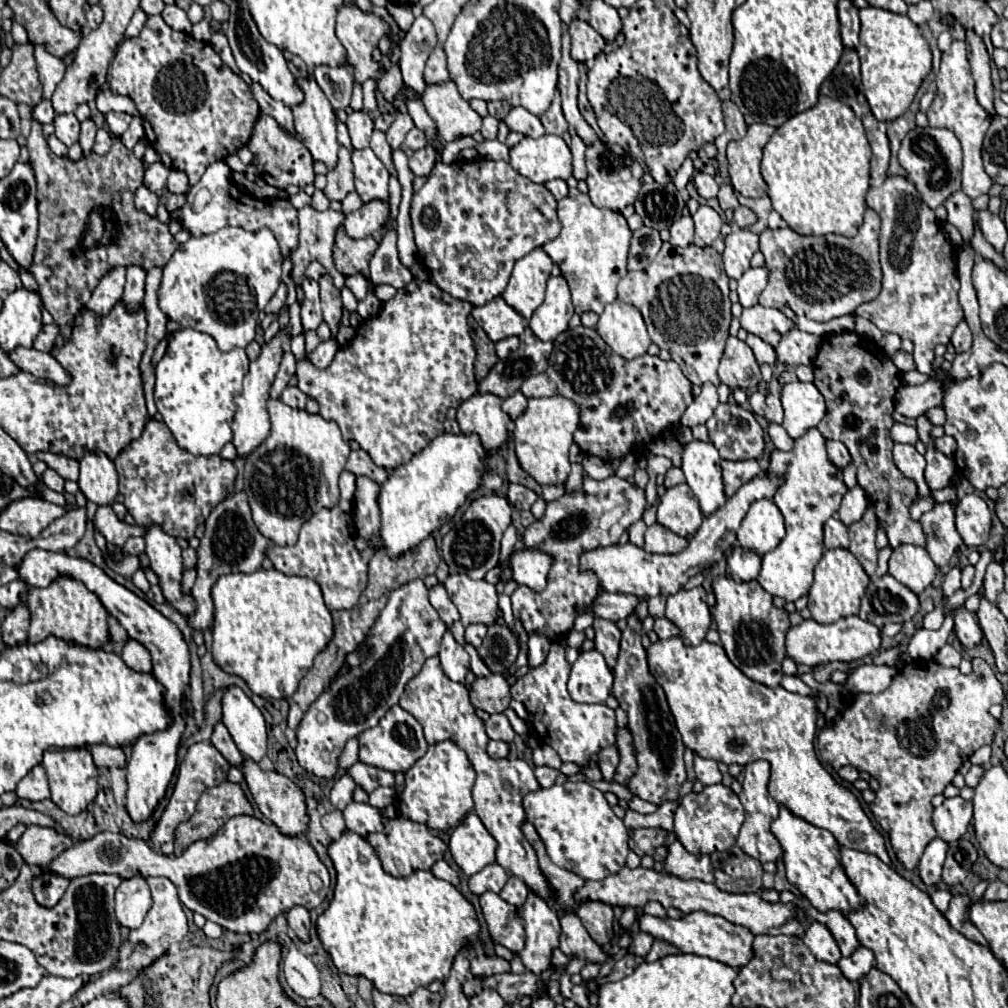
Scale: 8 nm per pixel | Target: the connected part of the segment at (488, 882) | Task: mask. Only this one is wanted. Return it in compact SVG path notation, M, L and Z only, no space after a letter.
M491 863L483 871L469 877L469 889L475 895L483 895L487 891L499 893L501 887L507 883L507 879L509 879L507 871L499 863Z

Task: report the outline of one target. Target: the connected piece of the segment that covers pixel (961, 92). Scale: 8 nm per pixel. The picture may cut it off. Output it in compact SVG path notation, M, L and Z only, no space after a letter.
M955 39L951 49L943 53L941 69L939 69L935 81L937 81L937 93L929 107L929 115L927 115L929 125L949 129L959 139L961 149L963 149L963 191L971 199L975 199L975 197L987 193L989 187L993 185L989 175L985 175L983 161L981 161L981 145L983 145L985 131L989 129L989 123L991 123L991 115L975 99L975 87L973 87L973 77L969 71L965 41Z

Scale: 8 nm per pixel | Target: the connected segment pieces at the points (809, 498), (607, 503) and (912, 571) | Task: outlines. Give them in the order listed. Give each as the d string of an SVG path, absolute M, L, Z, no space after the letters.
M809 429L801 439L797 439L791 451L775 449L767 471L783 479L773 495L773 503L785 517L787 535L773 551L763 555L757 581L767 593L785 601L797 601L809 593L813 583L813 567L823 555L823 525L833 513L837 513L847 487L843 483L841 469L829 461L825 439L817 429Z
M585 477L583 489L573 495L563 495L557 501L547 503L547 511L541 519L537 519L523 533L525 547L537 547L541 551L549 551L555 563L547 577L547 587L541 593L529 591L529 587L517 587L511 595L513 615L521 617L527 633L545 631L551 639L563 639L569 635L573 621L577 619L577 609L587 607L599 593L597 579L589 575L581 575L577 571L577 559L583 551L591 551L597 547L615 545L621 533L635 521L643 517L645 511L645 491L637 485L627 483L621 477L607 477L605 481L595 481Z
M901 545L893 549L889 557L889 575L893 575L899 583L909 587L917 595L933 583L935 573L937 567L929 559L925 547Z

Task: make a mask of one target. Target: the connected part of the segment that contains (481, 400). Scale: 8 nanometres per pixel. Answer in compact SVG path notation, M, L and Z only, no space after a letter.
M493 393L473 395L457 409L457 423L465 435L479 435L487 455L493 455L507 441L509 415L501 411L501 399Z

